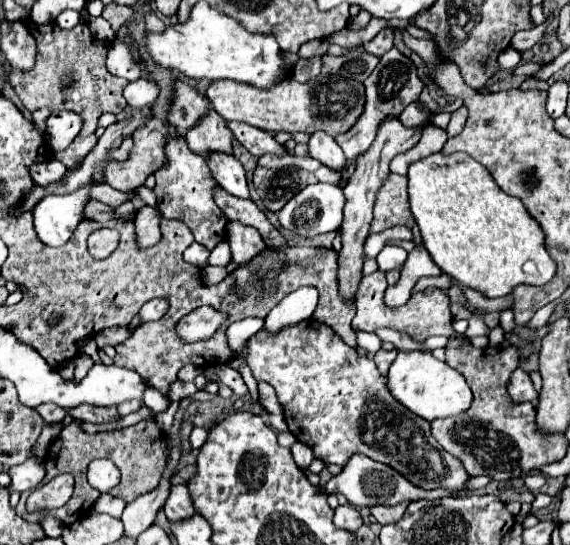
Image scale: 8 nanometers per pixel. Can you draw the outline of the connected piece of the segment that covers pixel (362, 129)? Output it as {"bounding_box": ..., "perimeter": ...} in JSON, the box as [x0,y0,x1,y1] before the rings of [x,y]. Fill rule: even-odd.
{"bounding_box":[336,49,424,159],"perimeter":[[[390,49],[386,55],[382,55],[380,65],[374,69],[374,73],[364,81],[364,87],[366,87],[366,105],[362,115],[348,133],[336,137],[337,143],[348,159],[358,157],[360,153],[364,153],[364,149],[368,149],[368,145],[372,145],[372,141],[376,139],[376,129],[380,127],[380,121],[384,121],[384,117],[398,117],[410,103],[418,101],[424,85],[416,75],[414,63],[408,57],[404,57],[398,49]]]}

